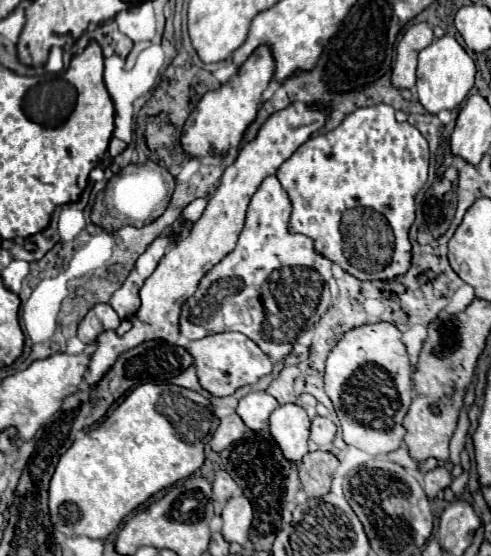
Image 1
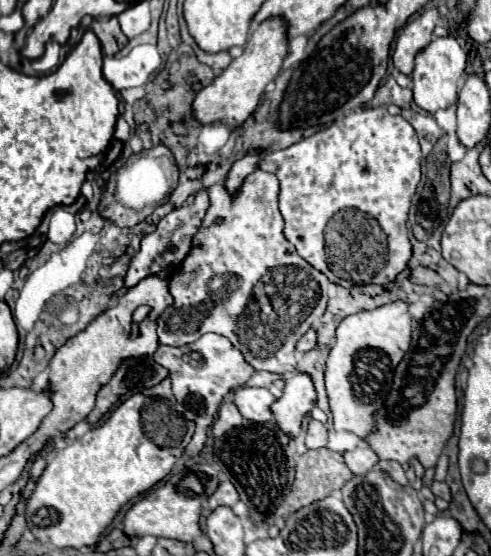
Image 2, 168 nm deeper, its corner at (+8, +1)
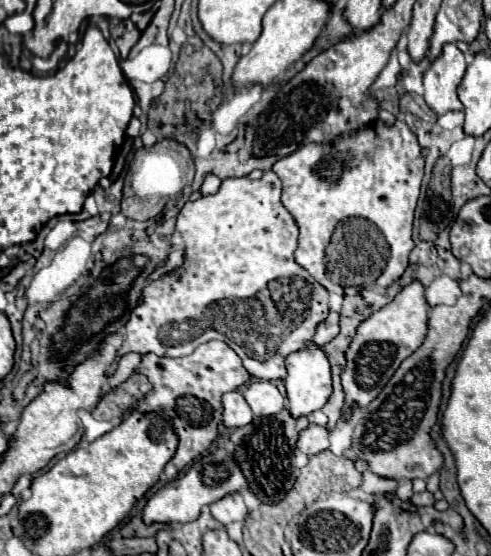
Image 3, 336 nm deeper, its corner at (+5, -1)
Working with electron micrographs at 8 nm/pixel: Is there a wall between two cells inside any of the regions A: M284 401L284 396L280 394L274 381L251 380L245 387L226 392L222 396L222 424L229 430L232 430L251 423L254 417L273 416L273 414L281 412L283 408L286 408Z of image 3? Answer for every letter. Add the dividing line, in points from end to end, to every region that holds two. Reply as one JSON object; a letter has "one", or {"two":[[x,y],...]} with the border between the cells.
{"A":{"two":[[241,389],[242,396],[254,416]]}}

